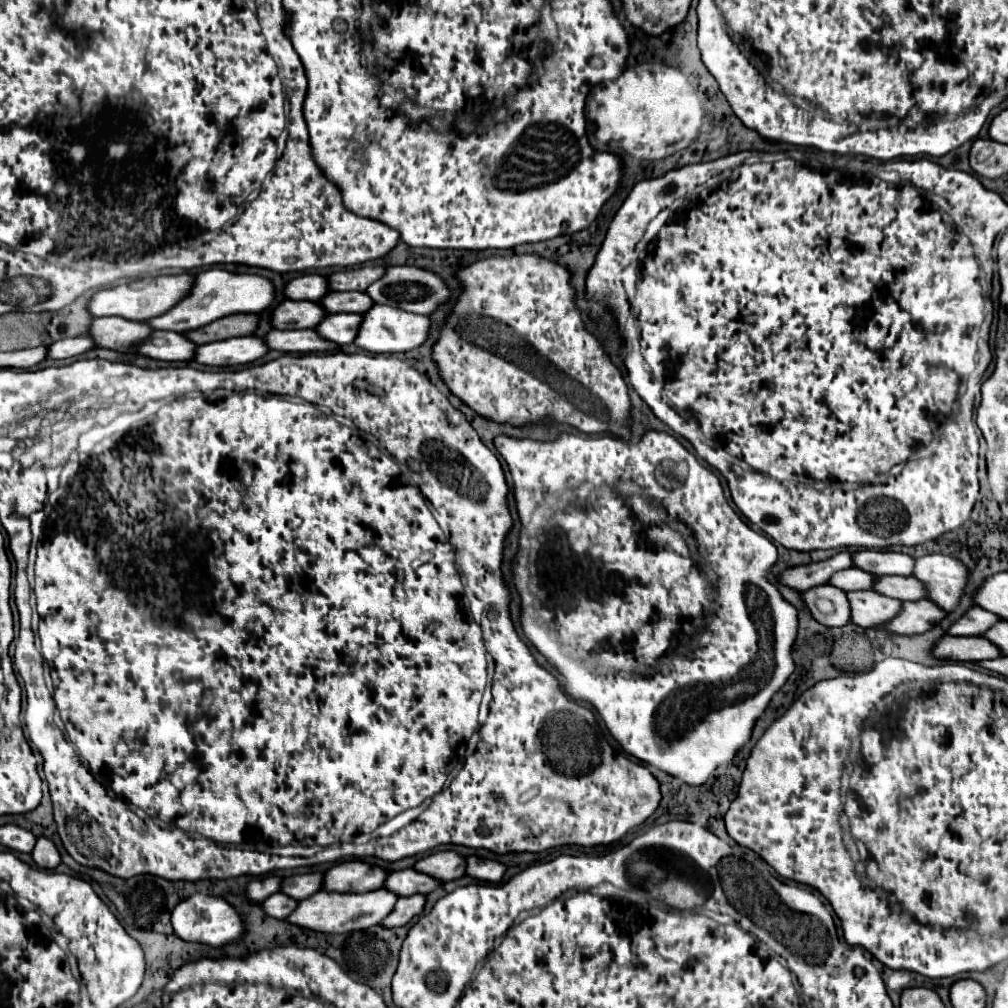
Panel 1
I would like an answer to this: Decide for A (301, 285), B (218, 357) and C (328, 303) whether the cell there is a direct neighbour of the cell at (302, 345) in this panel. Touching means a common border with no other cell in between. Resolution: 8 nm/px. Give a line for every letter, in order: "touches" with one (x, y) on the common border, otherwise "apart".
A: apart
B: touches (265, 343)
C: apart

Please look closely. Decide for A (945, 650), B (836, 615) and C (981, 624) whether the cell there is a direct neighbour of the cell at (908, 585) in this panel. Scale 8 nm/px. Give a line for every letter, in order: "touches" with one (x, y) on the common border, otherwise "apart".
A: apart
B: apart
C: apart

